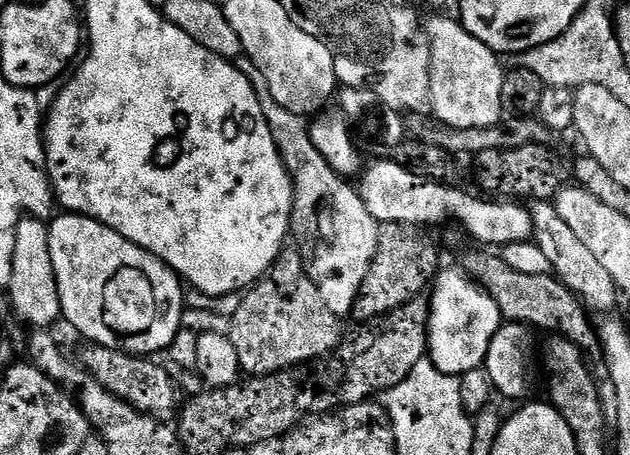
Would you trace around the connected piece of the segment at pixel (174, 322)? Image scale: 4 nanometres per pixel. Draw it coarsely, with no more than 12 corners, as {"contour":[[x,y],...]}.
{"contour":[[70,211],[49,225],[62,320],[123,353],[170,350],[185,285]]}

